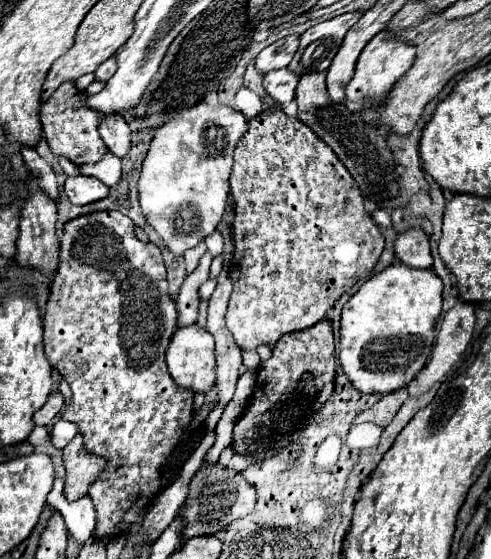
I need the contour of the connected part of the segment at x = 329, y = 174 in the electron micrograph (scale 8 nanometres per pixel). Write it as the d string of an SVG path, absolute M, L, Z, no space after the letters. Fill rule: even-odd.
M273 104L267 110L263 110L259 116L251 118L247 122L247 132L245 136L239 140L237 148L235 148L235 164L233 164L233 174L231 174L231 194L235 201L235 217L233 220L233 239L235 244L235 252L233 252L233 260L231 262L231 278L233 278L233 292L231 292L229 300L229 308L227 308L227 328L233 334L237 346L245 352L245 350L257 350L259 346L269 346L273 348L275 342L289 332L299 332L305 328L311 328L313 324L317 324L319 320L325 318L327 310L331 310L335 306L335 302L341 298L341 294L345 294L347 290L351 290L359 280L367 278L373 270L373 266L377 264L381 252L383 252L383 236L377 228L377 224L373 222L373 218L365 212L363 208L363 196L359 194L357 184L353 182L351 174L347 172L347 168L337 160L337 156L331 152L331 148L311 130L307 128L299 118L291 118L283 112L281 106Z

